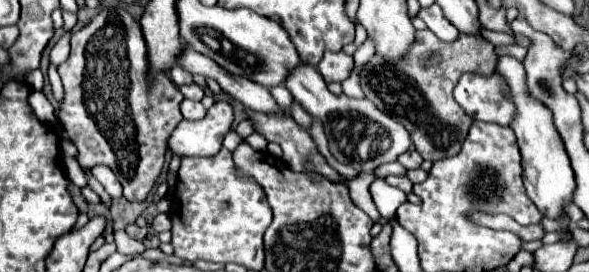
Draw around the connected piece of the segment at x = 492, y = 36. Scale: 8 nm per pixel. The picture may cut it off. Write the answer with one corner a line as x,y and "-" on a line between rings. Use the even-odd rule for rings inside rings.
483,29
481,35
494,45
514,45
516,43
513,36
504,32

